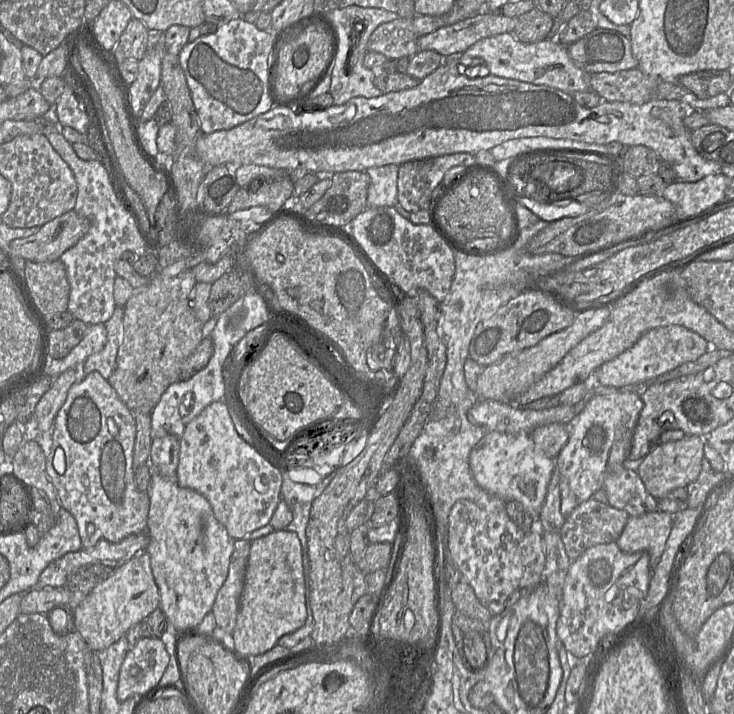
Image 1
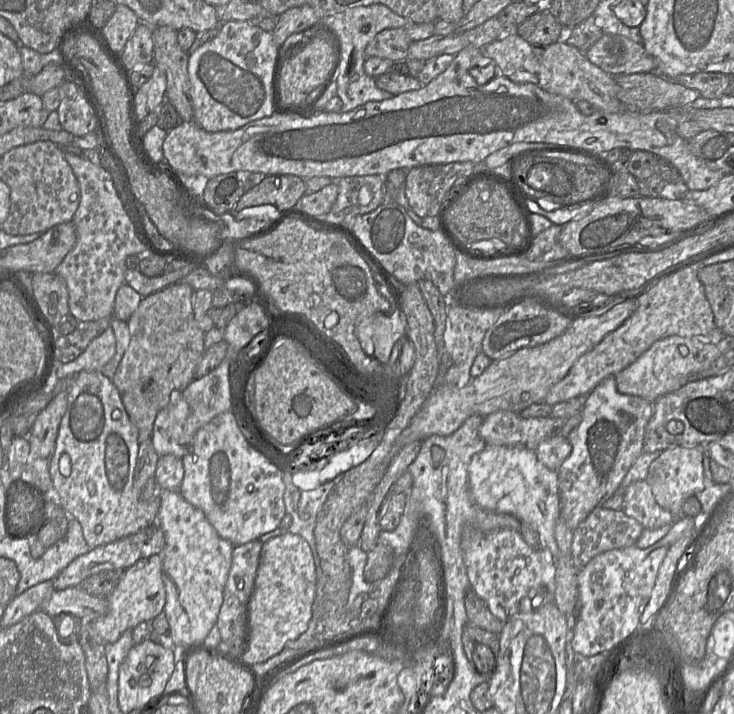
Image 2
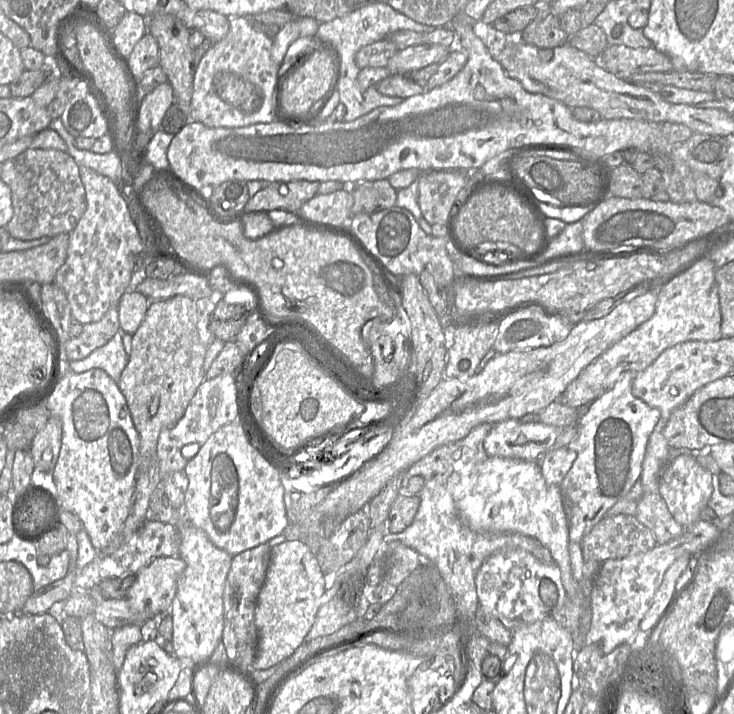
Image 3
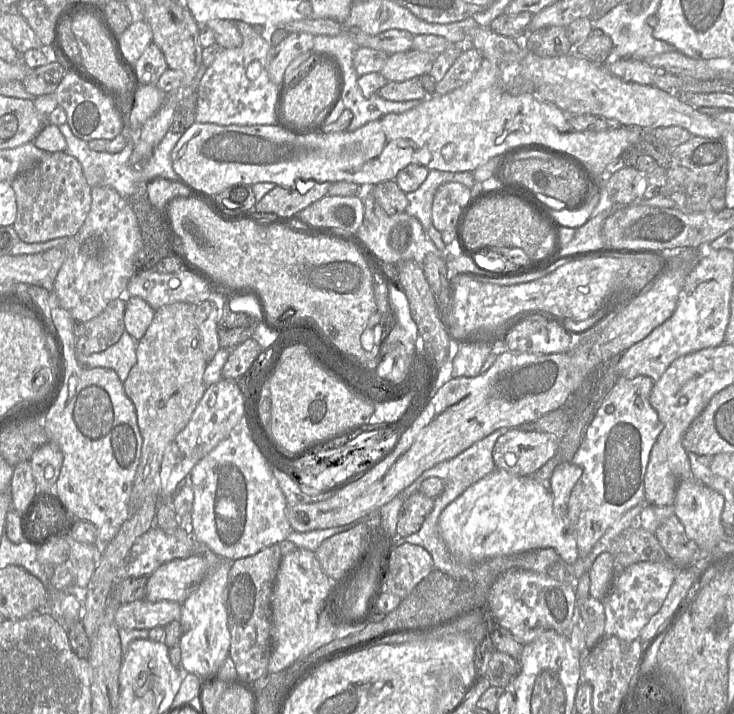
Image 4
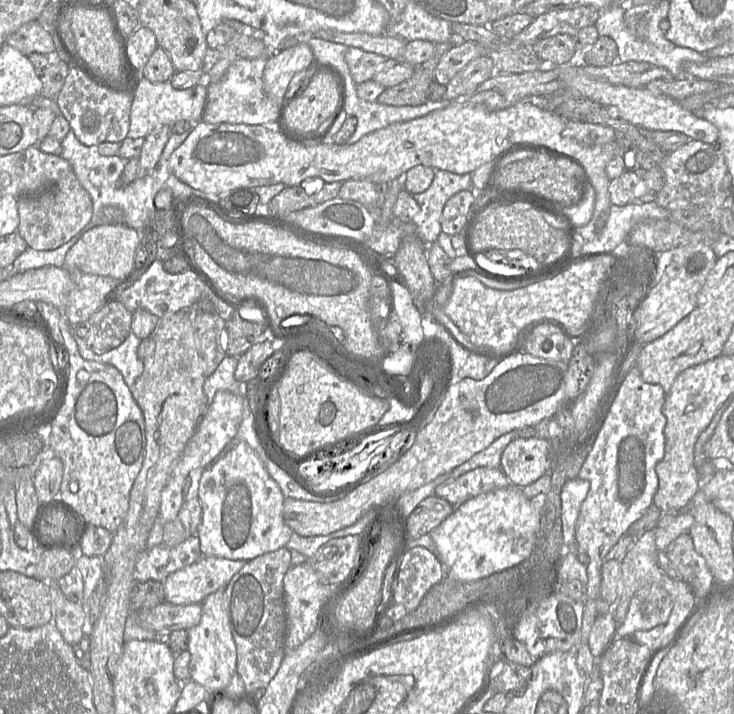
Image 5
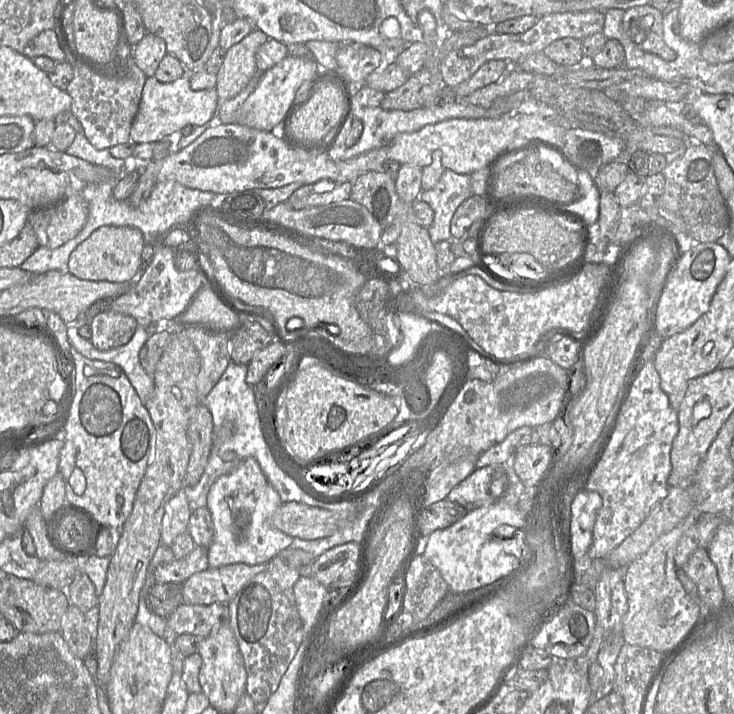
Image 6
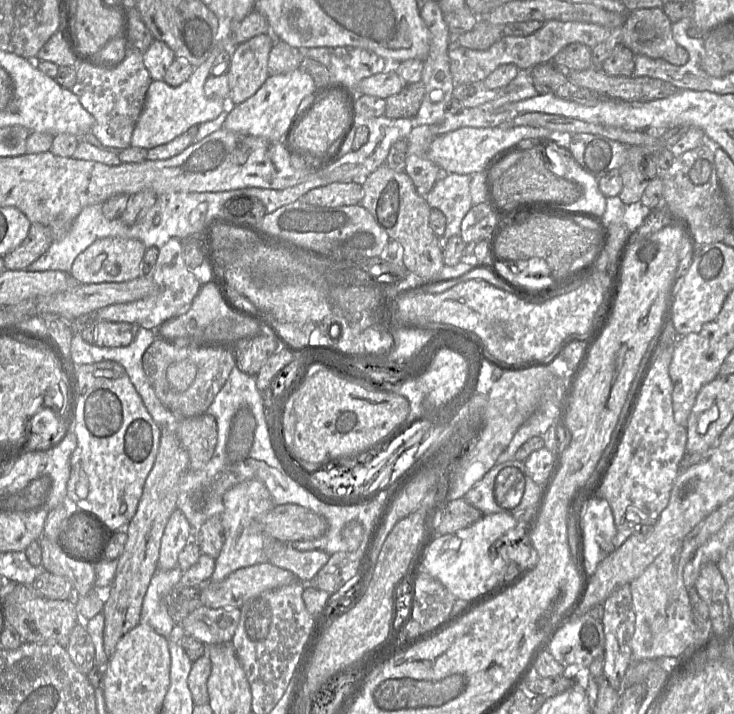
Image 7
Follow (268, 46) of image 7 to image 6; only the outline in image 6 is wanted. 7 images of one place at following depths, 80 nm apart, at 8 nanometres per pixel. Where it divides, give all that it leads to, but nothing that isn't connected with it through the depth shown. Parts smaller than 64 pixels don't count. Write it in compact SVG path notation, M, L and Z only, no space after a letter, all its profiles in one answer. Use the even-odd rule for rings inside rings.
M254 29L239 43L226 50L223 64L216 74L215 89L220 105L237 96L258 74L256 52L269 37Z

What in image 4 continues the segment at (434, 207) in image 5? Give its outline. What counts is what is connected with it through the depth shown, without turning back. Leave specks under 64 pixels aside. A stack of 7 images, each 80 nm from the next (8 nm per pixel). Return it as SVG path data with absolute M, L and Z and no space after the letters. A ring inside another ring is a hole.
M430 170L426 180L421 186L406 193L408 205L405 212L415 217L426 231L432 225L432 203L437 189L448 182L458 182L469 189L475 186L475 179L472 172L446 172Z

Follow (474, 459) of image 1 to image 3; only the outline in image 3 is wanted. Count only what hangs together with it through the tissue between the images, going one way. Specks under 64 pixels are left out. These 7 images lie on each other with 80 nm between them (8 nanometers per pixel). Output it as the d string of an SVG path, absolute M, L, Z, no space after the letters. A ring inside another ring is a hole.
M488 457L475 465L469 475L462 477L453 493L456 508L462 521L477 532L517 532L532 537L546 546L557 565L567 596L579 606L579 625L571 633L575 651L584 646L584 638L591 625L590 600L584 596L578 581L574 578L569 558L569 528L563 507L559 486L546 482L537 463L510 458Z

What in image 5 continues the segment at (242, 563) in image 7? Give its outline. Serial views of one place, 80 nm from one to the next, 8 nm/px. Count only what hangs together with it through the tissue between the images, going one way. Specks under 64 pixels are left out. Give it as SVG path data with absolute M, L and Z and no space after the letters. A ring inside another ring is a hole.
M239 442L202 471L198 485L202 519L197 537L203 556L249 561L285 547L292 529L283 519L285 497L256 452Z

